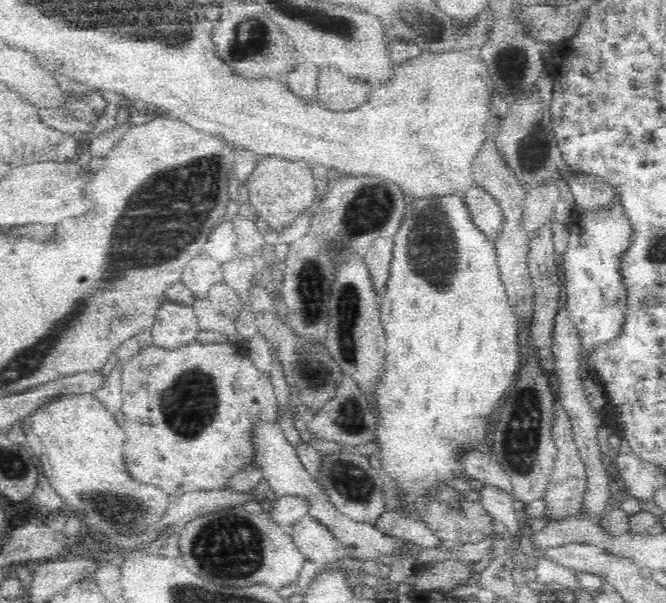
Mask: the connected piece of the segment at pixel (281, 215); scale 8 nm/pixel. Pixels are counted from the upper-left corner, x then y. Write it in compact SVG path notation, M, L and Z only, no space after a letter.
M260 156L254 172L248 176L248 192L243 192L244 198L255 208L258 217L268 223L271 231L280 232L314 202L316 174L317 169L306 162L292 162L282 156Z

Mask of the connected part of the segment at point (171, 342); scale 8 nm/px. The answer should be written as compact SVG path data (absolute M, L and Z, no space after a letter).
M166 301L158 308L149 330L154 345L170 350L194 341L199 326L193 307Z

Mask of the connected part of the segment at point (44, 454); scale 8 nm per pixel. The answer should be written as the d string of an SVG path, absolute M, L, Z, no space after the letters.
M58 393L46 403L42 403L29 415L23 416L22 422L25 444L35 456L40 471L50 482L54 490L63 499L65 505L74 506L74 510L82 514L85 527L94 528L104 536L128 534L139 531L146 525L158 522L166 512L170 496L152 485L134 482L122 462L124 429L119 416L108 411L93 393Z

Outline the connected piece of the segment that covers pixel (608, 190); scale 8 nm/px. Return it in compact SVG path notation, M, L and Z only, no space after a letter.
M569 169L565 180L575 198L576 211L584 212L596 207L605 207L616 199L616 187L590 173Z

